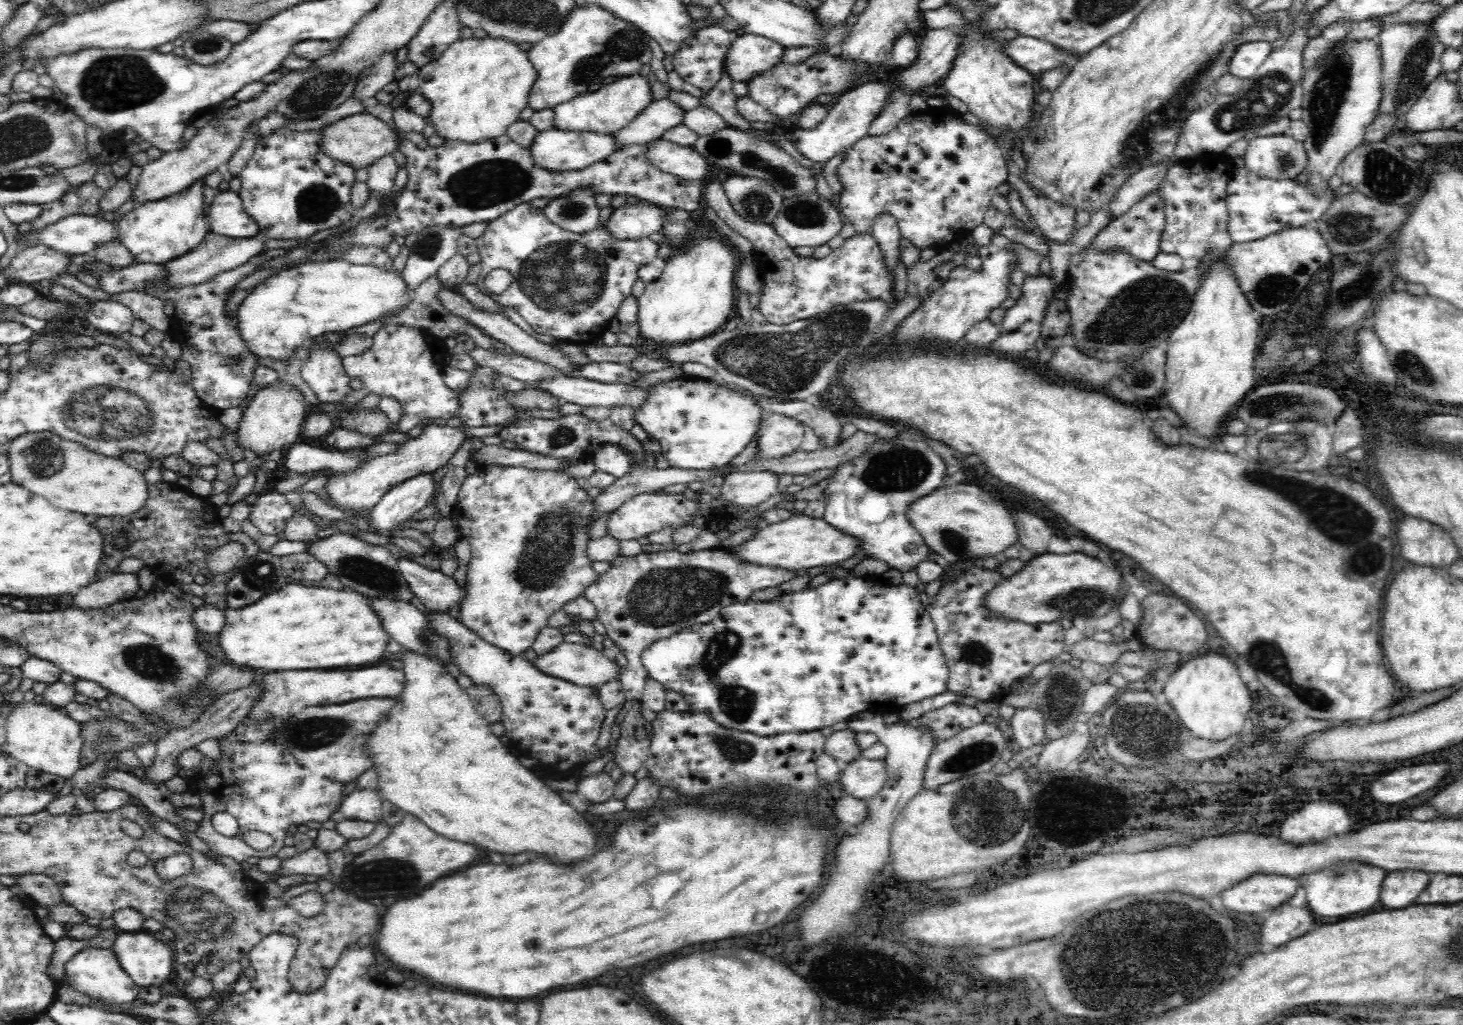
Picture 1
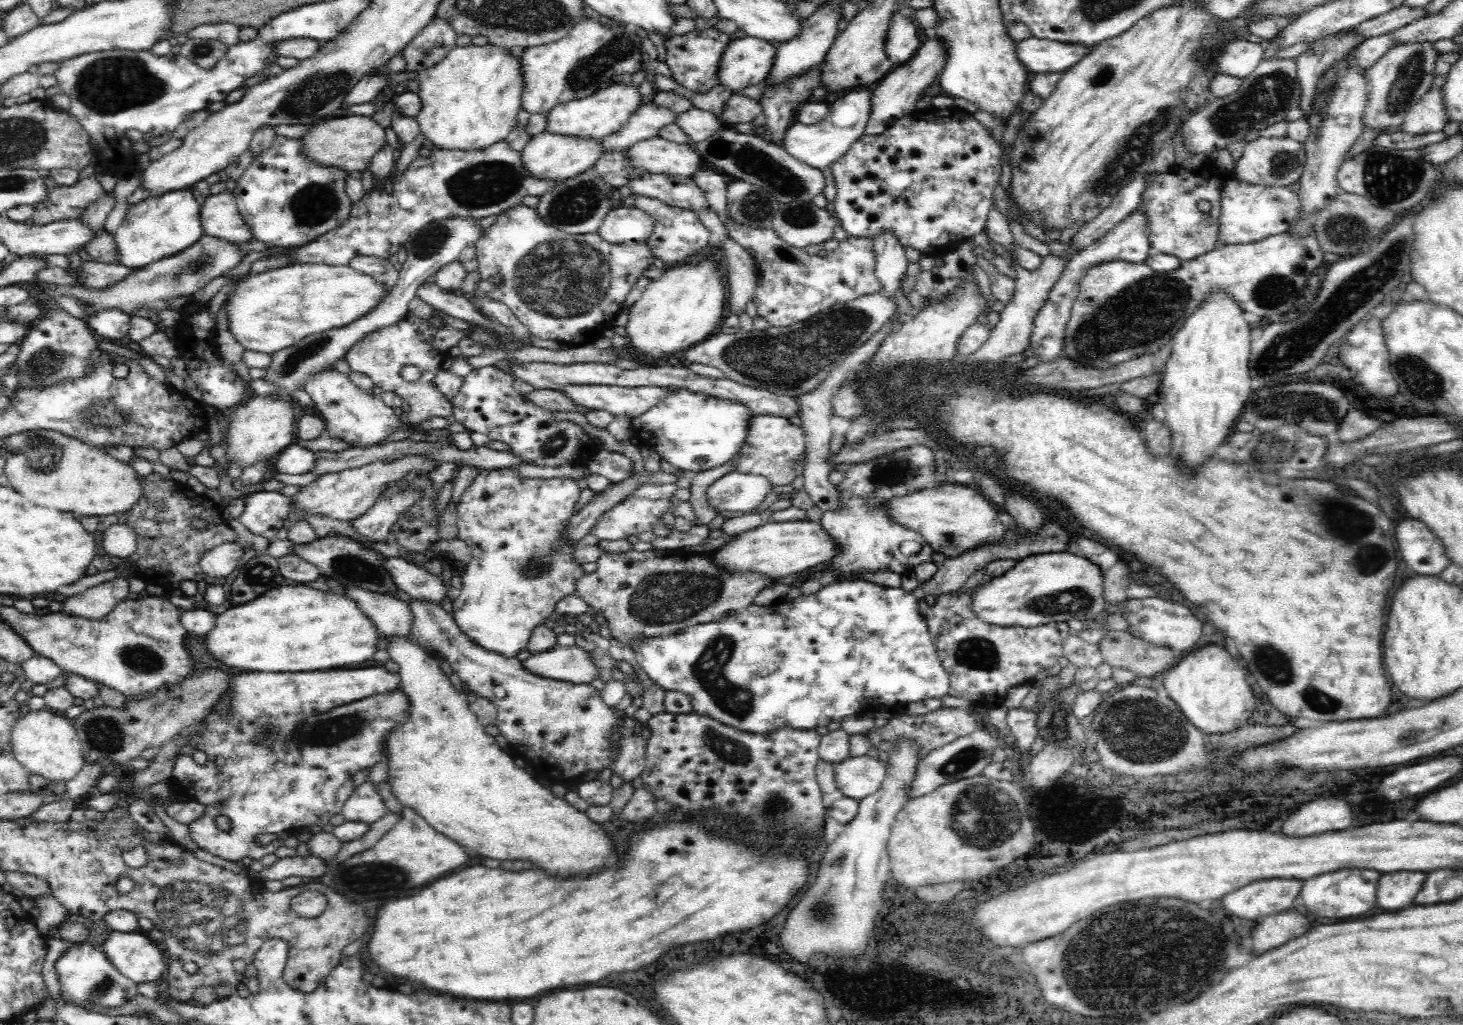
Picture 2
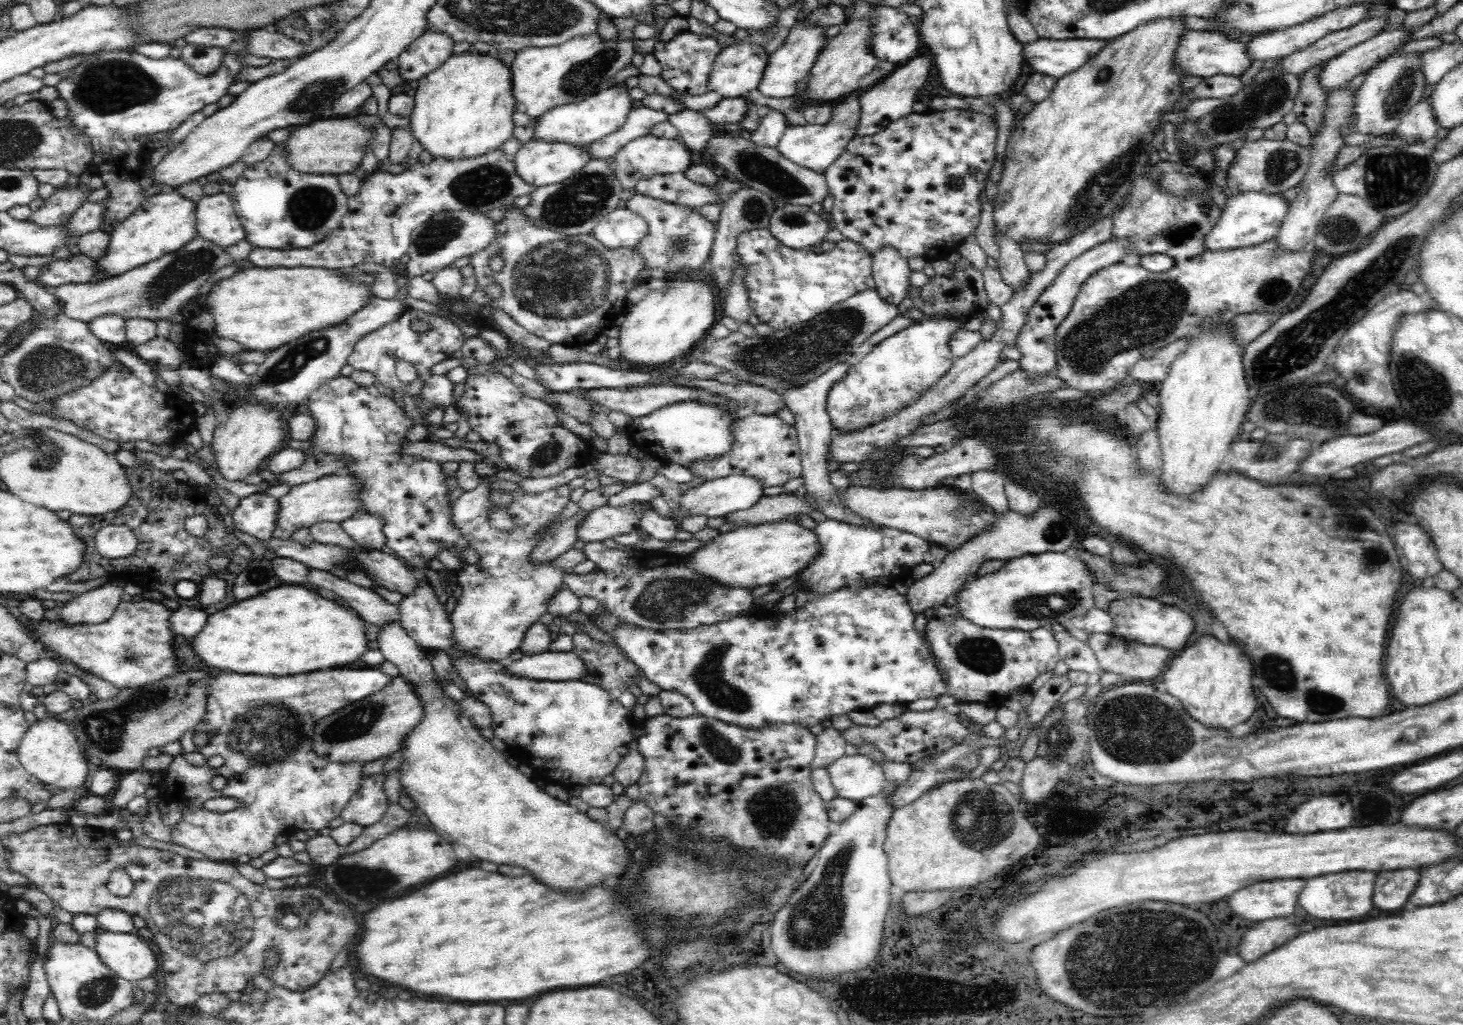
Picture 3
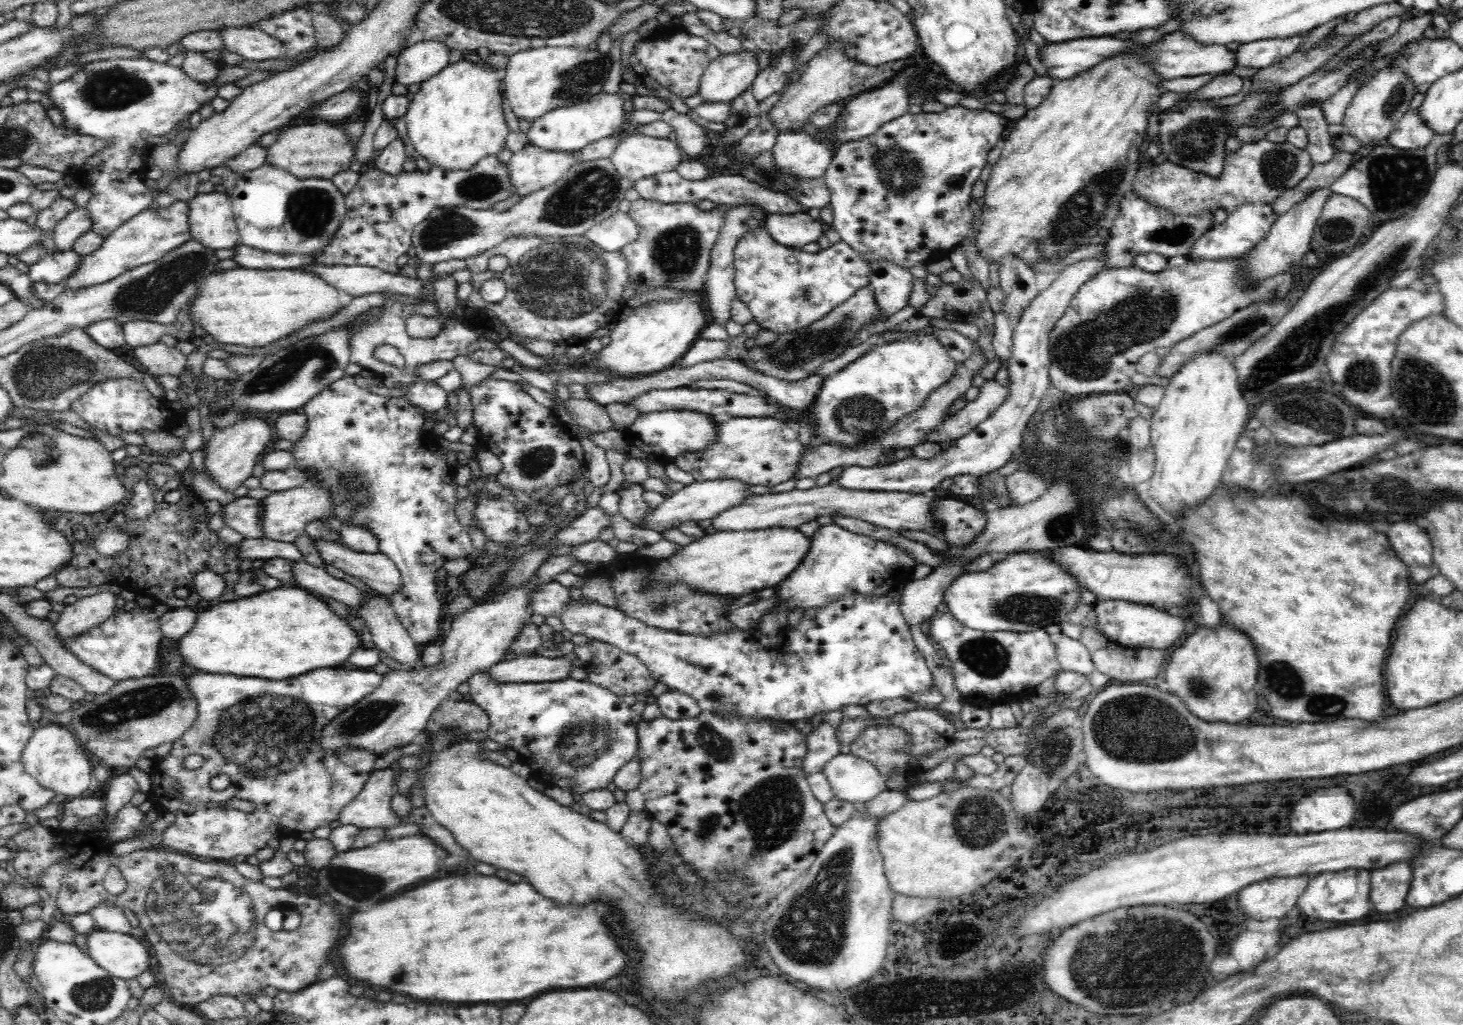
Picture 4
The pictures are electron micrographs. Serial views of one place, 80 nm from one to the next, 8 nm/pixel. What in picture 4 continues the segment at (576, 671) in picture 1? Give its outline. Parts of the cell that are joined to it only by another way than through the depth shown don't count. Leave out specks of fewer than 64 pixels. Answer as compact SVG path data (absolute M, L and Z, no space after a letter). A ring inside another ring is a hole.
M526 655L490 666L489 678L495 683L540 683L565 680L573 673L571 662L563 658Z

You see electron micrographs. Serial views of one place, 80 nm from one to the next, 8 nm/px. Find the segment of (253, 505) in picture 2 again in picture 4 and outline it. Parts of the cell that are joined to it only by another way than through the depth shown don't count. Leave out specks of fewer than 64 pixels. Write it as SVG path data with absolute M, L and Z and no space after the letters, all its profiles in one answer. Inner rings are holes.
M236 497L232 502L221 506L223 526L232 528L244 538L260 538L260 505L258 499Z

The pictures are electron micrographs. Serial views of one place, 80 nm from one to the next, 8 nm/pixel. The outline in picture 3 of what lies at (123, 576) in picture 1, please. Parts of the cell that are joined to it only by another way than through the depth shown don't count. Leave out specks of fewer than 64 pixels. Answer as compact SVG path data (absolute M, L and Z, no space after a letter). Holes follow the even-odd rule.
M112 580L103 587L80 593L68 601L60 611L60 618L66 624L101 623L110 618L120 604L123 588Z

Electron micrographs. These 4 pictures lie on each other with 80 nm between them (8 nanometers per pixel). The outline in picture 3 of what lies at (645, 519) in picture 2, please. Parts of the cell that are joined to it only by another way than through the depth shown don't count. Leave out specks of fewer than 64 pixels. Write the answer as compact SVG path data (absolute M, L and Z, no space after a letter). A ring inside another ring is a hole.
M634 502L622 507L602 505L587 512L576 528L576 540L603 542L618 534L628 534L639 528L644 509L651 509L650 502Z

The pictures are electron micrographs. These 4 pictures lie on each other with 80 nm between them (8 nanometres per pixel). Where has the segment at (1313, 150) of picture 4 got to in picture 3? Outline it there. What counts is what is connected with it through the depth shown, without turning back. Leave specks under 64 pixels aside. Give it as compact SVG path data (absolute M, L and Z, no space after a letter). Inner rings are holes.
M1322 66L1311 68L1299 78L1299 93L1292 110L1296 113L1297 120L1304 123L1312 133L1321 126L1325 111L1326 94L1320 89L1320 83L1316 79L1320 70Z

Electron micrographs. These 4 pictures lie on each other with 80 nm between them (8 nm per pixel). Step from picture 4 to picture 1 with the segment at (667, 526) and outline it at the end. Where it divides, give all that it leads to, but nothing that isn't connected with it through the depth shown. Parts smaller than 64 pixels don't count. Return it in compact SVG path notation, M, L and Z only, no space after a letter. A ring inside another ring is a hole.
M733 471L723 477L716 500L745 508L757 507L778 491L777 486L778 479L770 471Z

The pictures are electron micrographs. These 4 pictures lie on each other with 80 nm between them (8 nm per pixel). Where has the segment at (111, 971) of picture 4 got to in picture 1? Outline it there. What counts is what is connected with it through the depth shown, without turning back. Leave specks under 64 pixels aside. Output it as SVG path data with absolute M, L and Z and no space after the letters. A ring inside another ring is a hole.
M117 932L110 947L124 972L140 986L159 986L172 970L172 948L149 934Z

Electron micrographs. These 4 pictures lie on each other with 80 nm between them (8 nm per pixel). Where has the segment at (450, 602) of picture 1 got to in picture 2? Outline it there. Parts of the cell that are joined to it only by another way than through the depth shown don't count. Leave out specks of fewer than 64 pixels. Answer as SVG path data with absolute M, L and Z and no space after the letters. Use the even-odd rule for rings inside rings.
M382 556L382 569L388 571L397 590L406 592L410 598L438 602L446 598L446 590L439 576L426 571L421 565L402 557Z

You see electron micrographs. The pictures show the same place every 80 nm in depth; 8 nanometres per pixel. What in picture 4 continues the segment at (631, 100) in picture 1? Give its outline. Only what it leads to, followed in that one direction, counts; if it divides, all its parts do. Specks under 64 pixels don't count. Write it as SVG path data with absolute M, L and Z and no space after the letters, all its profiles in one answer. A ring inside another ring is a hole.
M618 93L595 94L586 102L549 110L532 122L527 132L527 142L545 151L574 152L601 138L618 135L625 129L627 114L622 110Z

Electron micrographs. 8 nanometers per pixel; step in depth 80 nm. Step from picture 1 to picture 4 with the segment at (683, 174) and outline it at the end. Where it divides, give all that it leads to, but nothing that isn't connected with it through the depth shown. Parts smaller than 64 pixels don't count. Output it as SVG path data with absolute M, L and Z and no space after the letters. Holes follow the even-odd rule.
M624 133L609 159L620 177L635 183L640 178L676 170L684 156L669 138L652 138L640 133Z

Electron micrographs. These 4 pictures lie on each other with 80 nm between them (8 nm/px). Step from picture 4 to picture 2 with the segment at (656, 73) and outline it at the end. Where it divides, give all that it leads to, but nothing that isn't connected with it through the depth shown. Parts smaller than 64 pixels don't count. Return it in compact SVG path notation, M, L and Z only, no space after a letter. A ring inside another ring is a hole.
M714 27L701 31L694 29L666 40L663 44L666 51L664 62L670 68L670 79L694 93L704 94L708 92L718 84L716 81L718 62L720 62L724 48L728 46L731 40L731 35L717 31Z

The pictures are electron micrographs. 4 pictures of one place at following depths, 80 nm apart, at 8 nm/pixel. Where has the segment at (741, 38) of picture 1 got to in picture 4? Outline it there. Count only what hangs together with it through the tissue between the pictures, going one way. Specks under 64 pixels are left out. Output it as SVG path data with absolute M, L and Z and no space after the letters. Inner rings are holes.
M756 52L720 54L704 70L698 82L698 97L704 103L729 103L739 94L750 90L758 74Z

